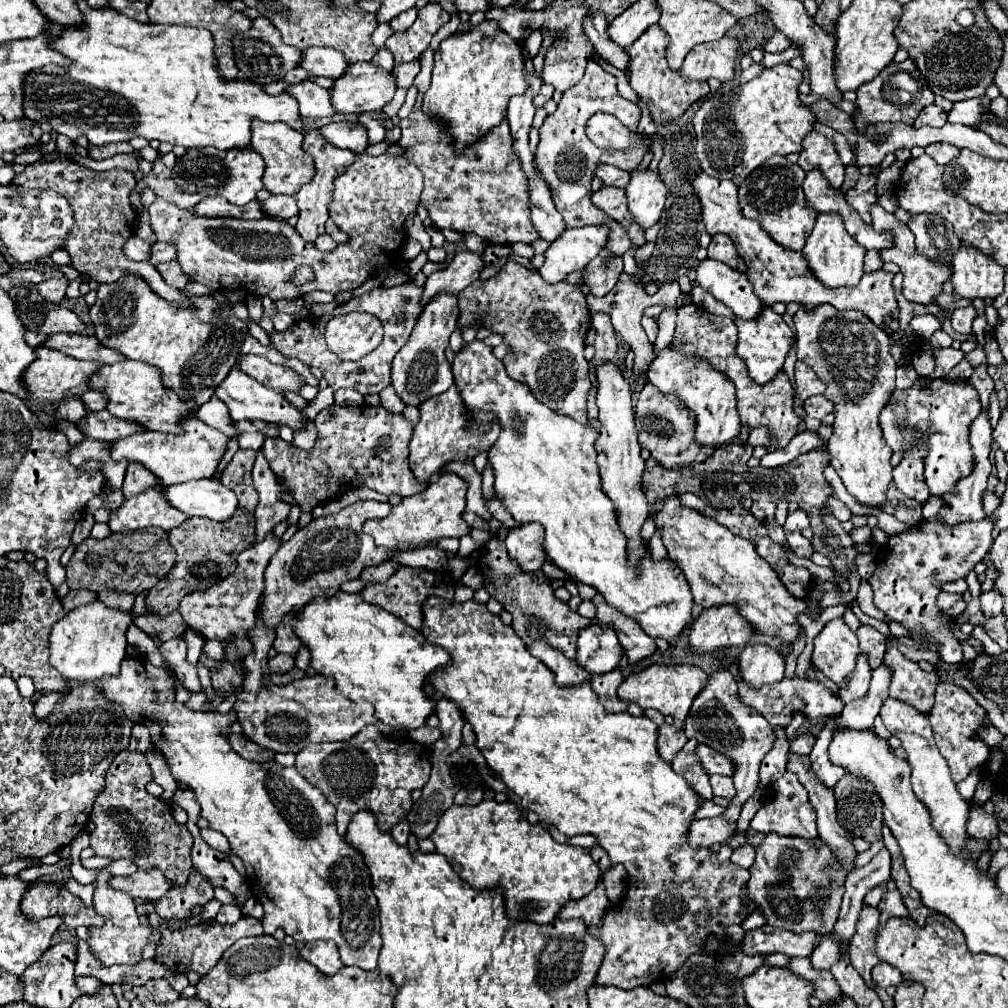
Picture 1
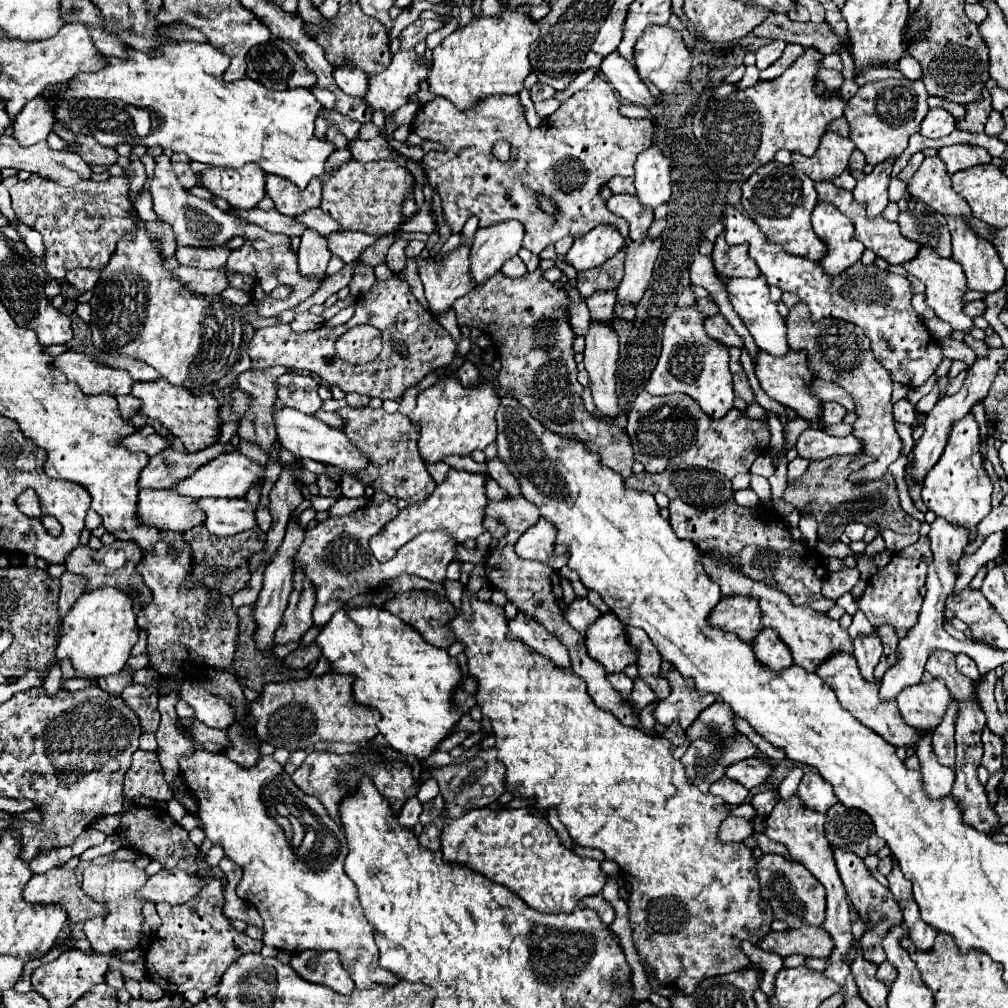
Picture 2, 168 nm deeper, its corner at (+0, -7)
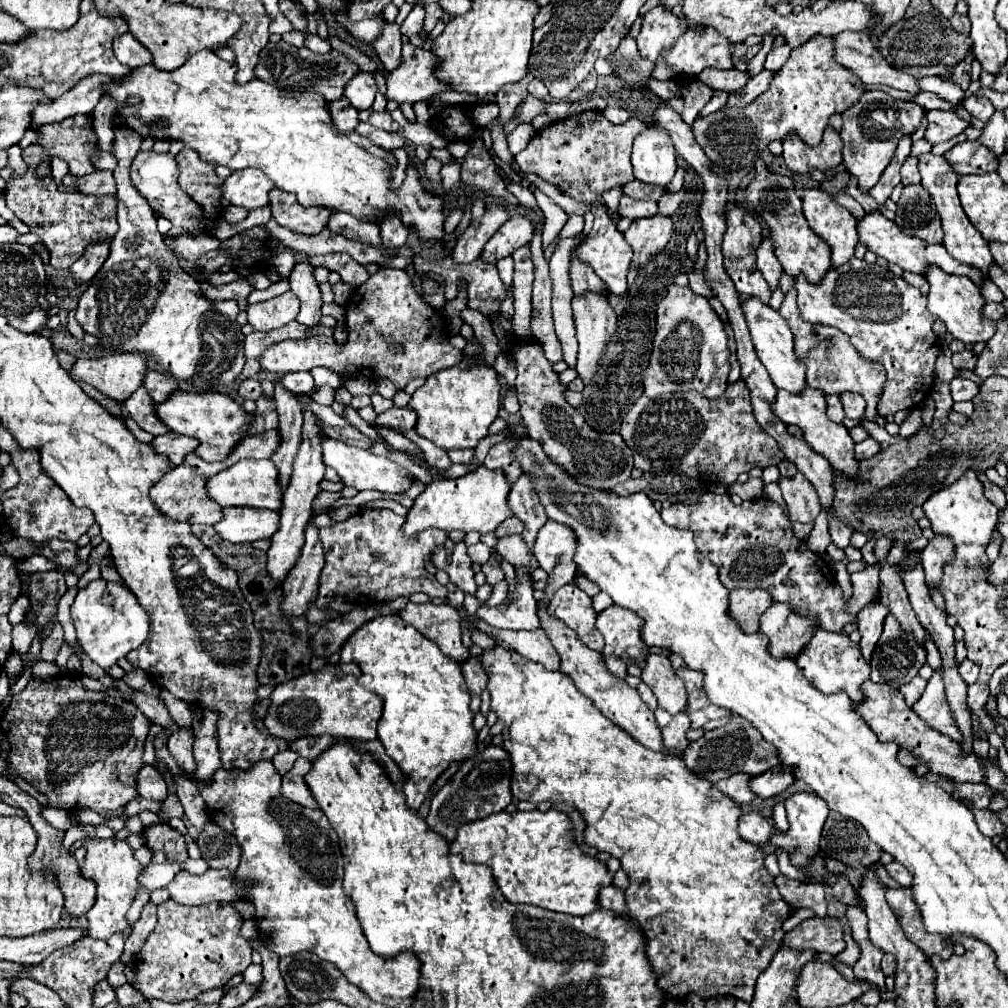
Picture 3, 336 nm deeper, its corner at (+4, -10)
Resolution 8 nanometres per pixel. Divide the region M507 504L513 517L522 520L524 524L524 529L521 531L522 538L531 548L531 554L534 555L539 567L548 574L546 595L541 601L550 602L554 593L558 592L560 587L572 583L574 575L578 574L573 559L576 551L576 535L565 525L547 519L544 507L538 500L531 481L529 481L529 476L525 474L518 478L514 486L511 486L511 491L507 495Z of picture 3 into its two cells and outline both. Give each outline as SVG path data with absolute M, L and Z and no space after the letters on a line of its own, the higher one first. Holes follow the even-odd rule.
M523 474L518 481L511 486L507 495L507 504L513 517L522 520L524 529L521 531L522 538L529 548L533 547L534 540L547 519L543 505L532 488L529 476Z
M546 521L546 524L538 530L538 535L531 547L531 554L537 560L539 567L548 574L547 587L544 598L541 601L550 602L554 593L560 587L572 583L574 575L578 574L574 564L574 552L576 551L576 535L570 528L565 527L556 521Z

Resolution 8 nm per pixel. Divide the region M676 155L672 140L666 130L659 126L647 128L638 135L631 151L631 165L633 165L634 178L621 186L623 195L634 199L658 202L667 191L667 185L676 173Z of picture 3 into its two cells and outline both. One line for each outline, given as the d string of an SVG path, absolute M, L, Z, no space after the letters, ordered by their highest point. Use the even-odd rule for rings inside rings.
M659 126L638 135L631 151L634 178L646 185L667 187L676 173L676 155L672 140Z
M636 178L621 186L623 195L633 197L634 199L658 202L663 194L667 191L667 187L654 187L646 185Z

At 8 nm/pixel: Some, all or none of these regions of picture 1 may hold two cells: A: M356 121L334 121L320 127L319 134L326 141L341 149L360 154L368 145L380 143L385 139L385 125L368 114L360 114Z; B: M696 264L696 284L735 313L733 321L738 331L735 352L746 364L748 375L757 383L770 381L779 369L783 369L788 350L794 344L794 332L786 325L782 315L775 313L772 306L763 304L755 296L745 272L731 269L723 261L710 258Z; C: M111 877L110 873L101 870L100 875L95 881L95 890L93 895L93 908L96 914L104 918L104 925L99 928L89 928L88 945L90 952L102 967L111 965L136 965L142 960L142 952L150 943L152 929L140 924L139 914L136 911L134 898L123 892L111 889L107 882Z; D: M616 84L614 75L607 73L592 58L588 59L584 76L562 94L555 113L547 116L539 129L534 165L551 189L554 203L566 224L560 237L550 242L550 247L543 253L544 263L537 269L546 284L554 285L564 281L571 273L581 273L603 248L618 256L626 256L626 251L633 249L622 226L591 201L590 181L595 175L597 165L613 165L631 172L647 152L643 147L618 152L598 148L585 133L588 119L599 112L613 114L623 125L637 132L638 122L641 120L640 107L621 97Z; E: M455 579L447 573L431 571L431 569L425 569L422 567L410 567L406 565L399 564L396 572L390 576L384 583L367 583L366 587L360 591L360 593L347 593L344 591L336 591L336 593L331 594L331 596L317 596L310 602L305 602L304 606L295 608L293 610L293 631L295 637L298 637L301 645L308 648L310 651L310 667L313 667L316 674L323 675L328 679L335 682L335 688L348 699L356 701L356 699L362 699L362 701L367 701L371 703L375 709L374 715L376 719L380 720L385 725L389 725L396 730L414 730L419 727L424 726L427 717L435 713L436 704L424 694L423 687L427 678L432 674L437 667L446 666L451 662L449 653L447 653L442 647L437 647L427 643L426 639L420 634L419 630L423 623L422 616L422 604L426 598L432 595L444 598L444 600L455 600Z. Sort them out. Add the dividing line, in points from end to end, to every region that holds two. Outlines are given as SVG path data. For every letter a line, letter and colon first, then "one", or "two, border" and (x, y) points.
A: two, border (358, 122), (366, 128), (369, 144)
B: two, border (763, 304), (755, 317), (735, 316)
C: one
D: two, border (566, 226), (581, 227), (584, 225), (604, 224), (608, 229), (605, 247)
E: two, border (359, 593), (363, 600), (385, 608), (418, 630)

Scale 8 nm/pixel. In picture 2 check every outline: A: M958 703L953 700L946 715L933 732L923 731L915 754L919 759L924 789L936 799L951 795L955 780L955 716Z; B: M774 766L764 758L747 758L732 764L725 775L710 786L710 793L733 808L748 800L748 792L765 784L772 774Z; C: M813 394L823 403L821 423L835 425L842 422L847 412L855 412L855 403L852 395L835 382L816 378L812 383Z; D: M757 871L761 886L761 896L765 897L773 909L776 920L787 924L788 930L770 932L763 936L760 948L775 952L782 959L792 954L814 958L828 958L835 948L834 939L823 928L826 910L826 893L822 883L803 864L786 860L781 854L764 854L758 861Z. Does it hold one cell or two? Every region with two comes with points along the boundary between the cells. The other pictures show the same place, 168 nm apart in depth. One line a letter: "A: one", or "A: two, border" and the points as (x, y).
A: two, border (931, 733), (930, 743), (934, 756), (940, 763), (953, 770)
B: two, border (725, 775), (731, 776), (748, 791)
C: two, border (823, 403), (827, 400), (838, 401), (847, 411)
D: two, border (822, 925), (804, 923), (797, 928), (789, 929)

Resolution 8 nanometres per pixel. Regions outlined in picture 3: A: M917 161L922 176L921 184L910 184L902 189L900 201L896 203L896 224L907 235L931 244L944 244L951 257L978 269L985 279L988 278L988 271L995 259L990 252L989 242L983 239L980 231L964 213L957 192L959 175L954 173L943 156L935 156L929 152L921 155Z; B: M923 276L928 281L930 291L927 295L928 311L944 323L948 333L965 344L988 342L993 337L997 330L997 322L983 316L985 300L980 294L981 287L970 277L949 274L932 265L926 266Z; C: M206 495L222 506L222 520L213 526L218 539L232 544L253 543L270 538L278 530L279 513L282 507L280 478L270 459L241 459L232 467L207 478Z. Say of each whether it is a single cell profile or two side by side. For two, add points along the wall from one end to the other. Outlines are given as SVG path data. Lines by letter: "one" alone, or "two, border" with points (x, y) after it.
A: two, border (921, 183), (933, 200), (938, 213), (943, 243)
B: one
C: two, border (222, 508), (232, 505), (253, 506), (271, 509), (276, 512)

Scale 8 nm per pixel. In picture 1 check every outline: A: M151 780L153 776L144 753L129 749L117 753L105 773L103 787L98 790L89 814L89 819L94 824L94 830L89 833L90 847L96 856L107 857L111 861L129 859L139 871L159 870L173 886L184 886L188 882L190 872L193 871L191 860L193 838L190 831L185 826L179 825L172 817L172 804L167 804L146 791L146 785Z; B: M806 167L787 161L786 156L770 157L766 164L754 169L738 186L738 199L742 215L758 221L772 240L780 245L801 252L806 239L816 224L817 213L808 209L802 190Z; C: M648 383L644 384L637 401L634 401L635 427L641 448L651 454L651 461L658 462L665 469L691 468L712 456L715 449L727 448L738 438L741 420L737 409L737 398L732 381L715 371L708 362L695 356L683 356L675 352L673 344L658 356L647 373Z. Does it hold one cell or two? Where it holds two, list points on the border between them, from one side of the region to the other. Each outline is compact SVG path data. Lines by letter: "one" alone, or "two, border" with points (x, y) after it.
A: one
B: one
C: two, border (648, 382), (665, 394), (675, 396), (693, 413), (693, 441), (703, 447), (714, 449)

